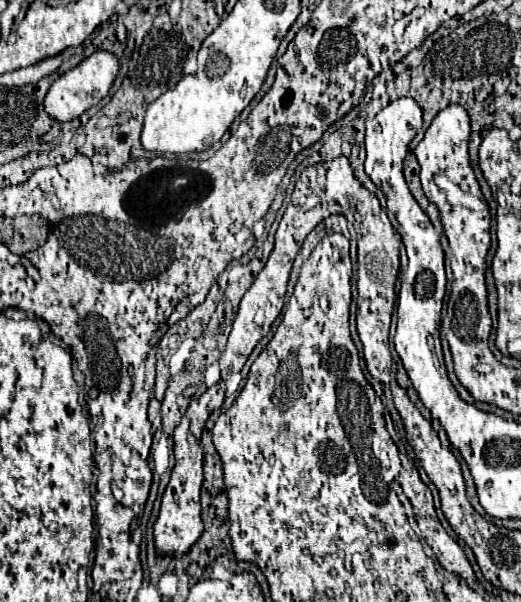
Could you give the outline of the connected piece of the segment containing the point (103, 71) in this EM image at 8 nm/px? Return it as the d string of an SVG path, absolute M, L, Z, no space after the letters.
M97 50L89 58L85 58L79 66L73 70L61 74L49 88L45 96L45 110L57 120L57 122L69 122L73 118L79 118L83 112L87 112L91 106L97 106L111 90L115 78L119 74L119 60L115 54Z

